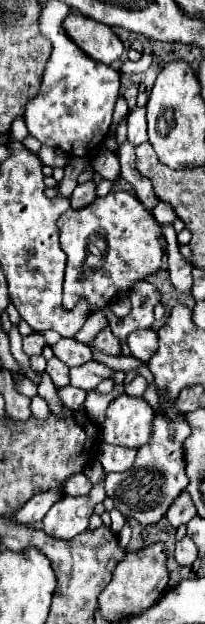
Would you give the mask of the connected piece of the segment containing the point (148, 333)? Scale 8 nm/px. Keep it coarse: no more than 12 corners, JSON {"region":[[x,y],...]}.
{"region":[[136,330],[128,336],[134,358],[148,362],[158,350],[154,330]]}

